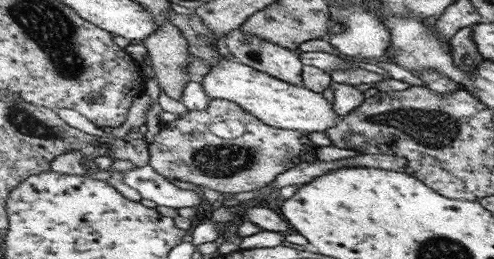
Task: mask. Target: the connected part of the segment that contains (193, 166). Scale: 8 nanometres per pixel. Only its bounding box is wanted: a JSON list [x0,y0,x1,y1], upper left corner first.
[149,99,317,193]

